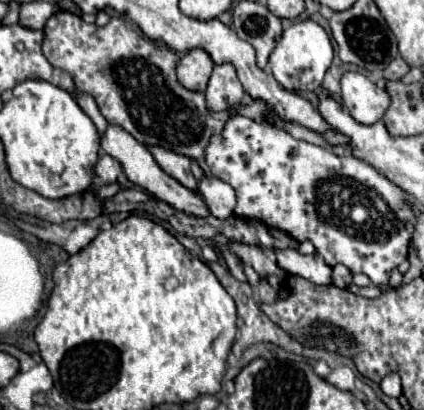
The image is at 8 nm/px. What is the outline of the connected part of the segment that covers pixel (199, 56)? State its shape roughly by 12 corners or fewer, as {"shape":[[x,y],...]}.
{"shape":[[205,50],[181,56],[177,78],[187,90],[203,92],[215,64]]}

